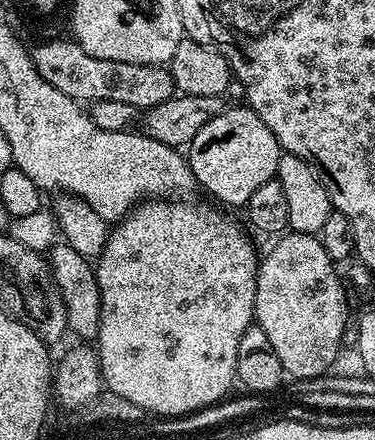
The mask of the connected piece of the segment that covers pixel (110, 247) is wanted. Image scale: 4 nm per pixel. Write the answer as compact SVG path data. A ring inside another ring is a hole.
M144 200L132 207L123 218L109 229L108 239L99 257L95 259L94 269L100 293L100 327L94 339L94 349L100 359L100 376L103 385L111 393L130 400L142 412L148 410L152 416L183 416L203 410L205 406L215 406L225 397L236 378L238 360L238 340L253 325L256 309L256 271L258 254L248 243L249 231L243 225L223 218L216 210L208 206L195 206L188 200Z

